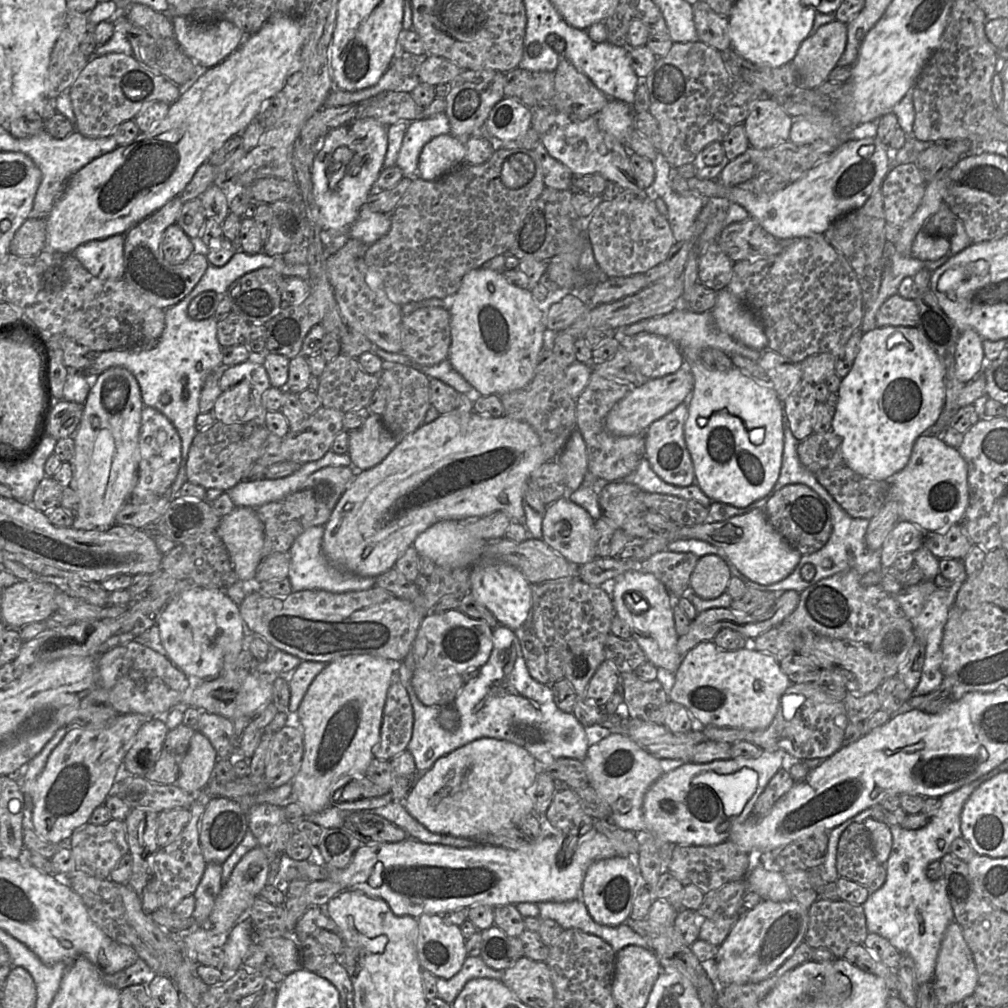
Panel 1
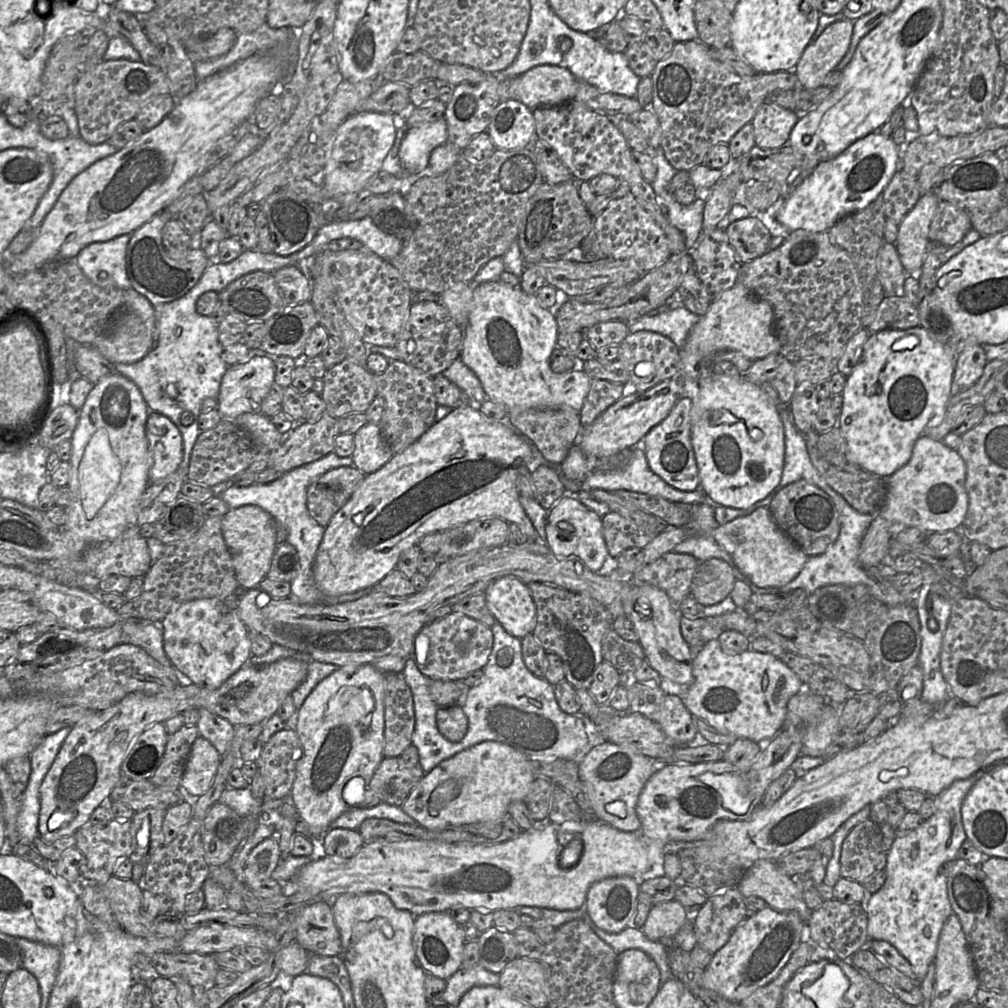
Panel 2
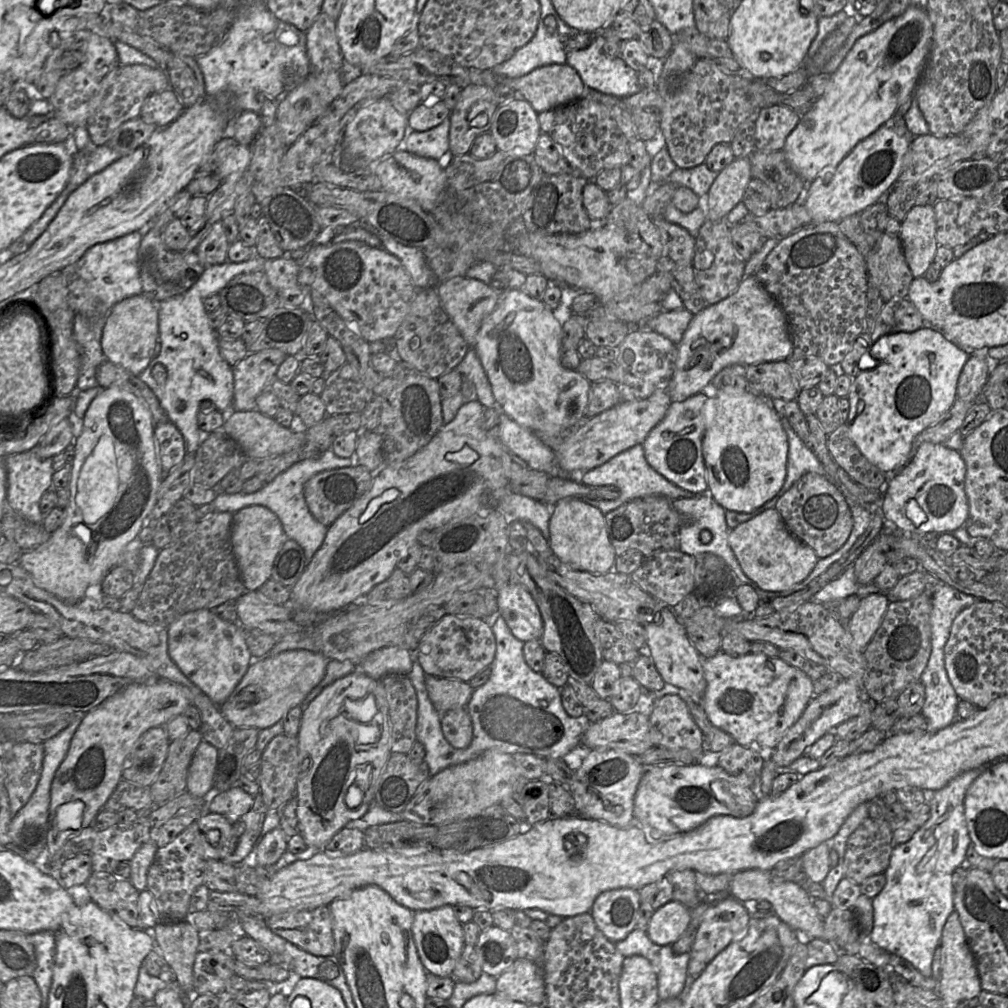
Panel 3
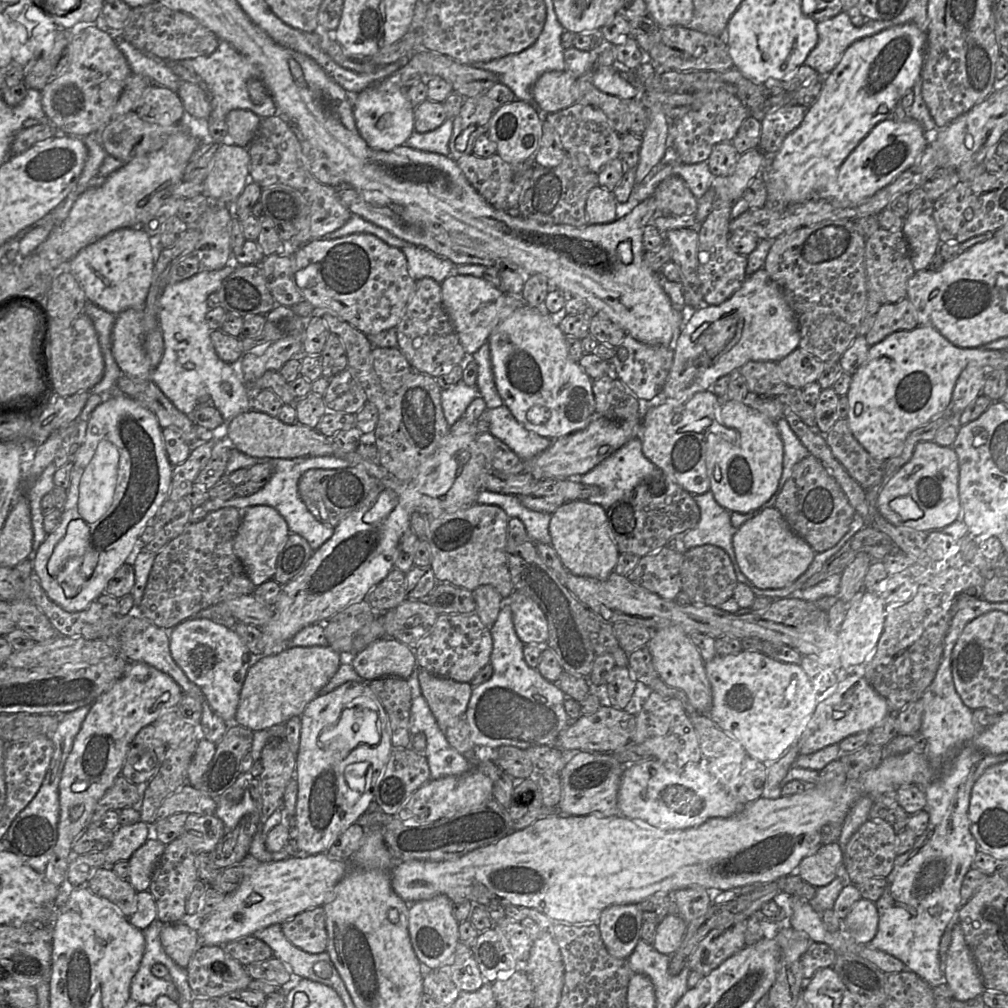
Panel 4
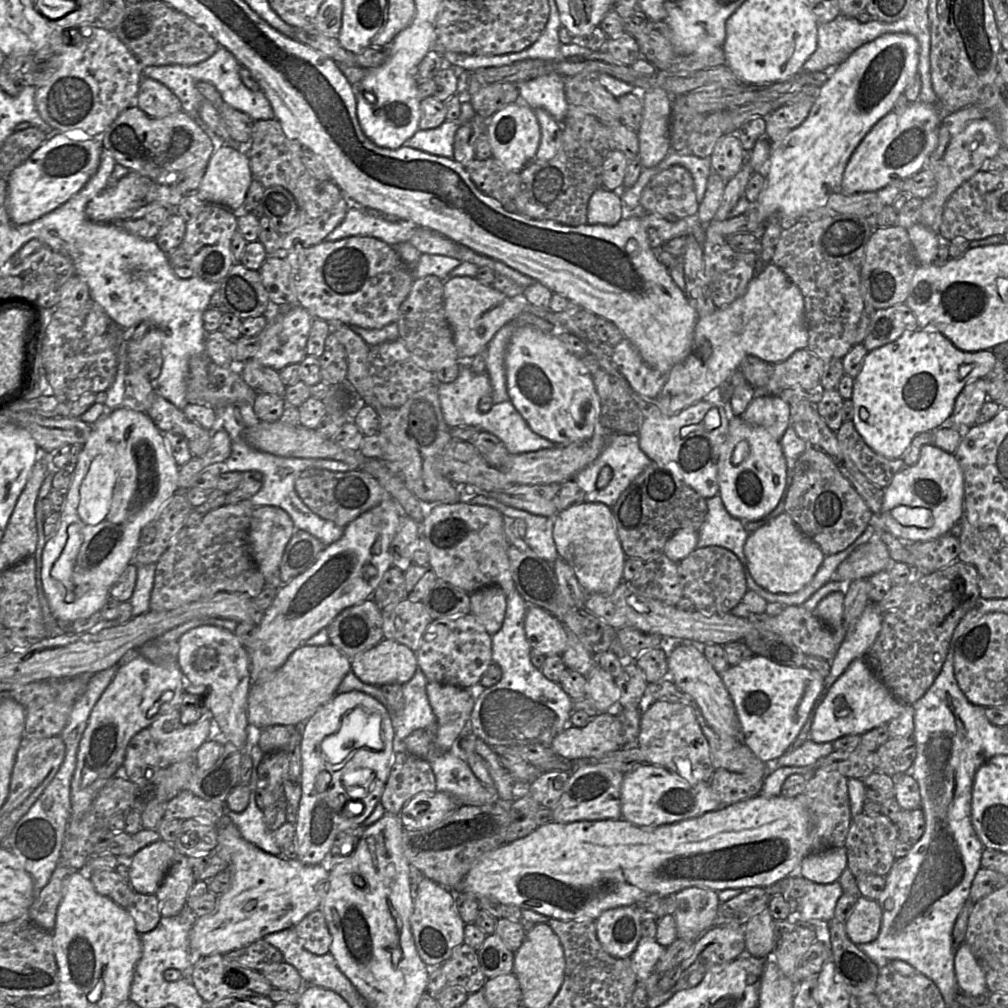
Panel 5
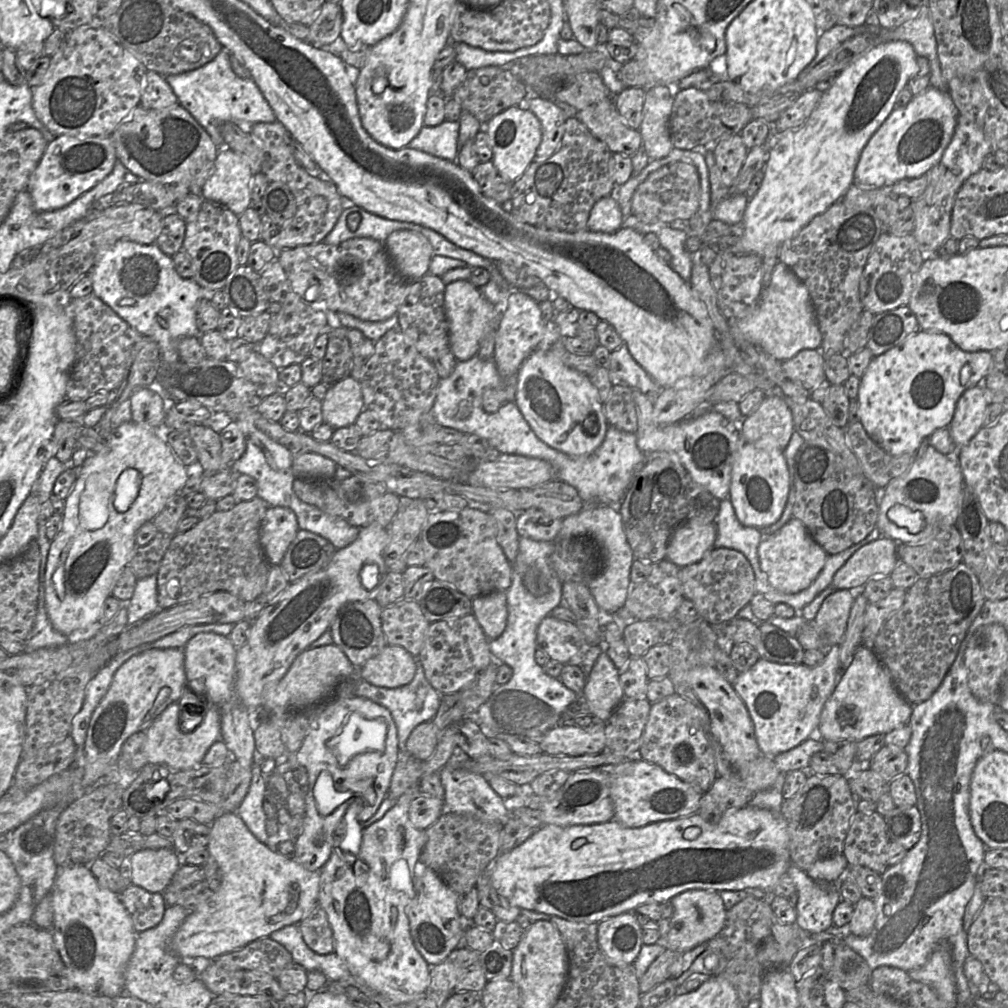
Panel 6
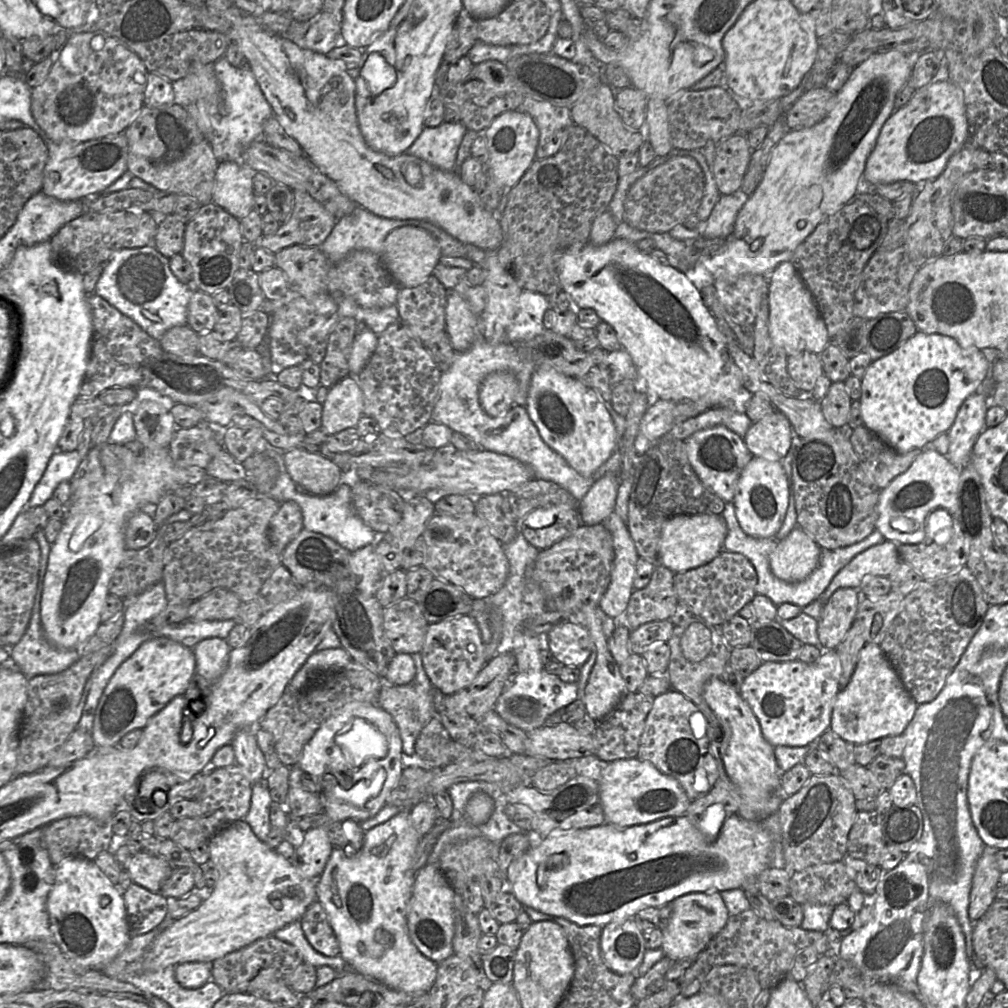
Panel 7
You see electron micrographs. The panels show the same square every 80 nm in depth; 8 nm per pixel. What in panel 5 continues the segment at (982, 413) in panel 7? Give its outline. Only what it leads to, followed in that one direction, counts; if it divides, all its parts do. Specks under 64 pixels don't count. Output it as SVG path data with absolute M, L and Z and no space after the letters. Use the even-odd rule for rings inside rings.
M984 379L967 383L956 398L951 428L957 428L963 437L976 424L979 412L987 400Z

